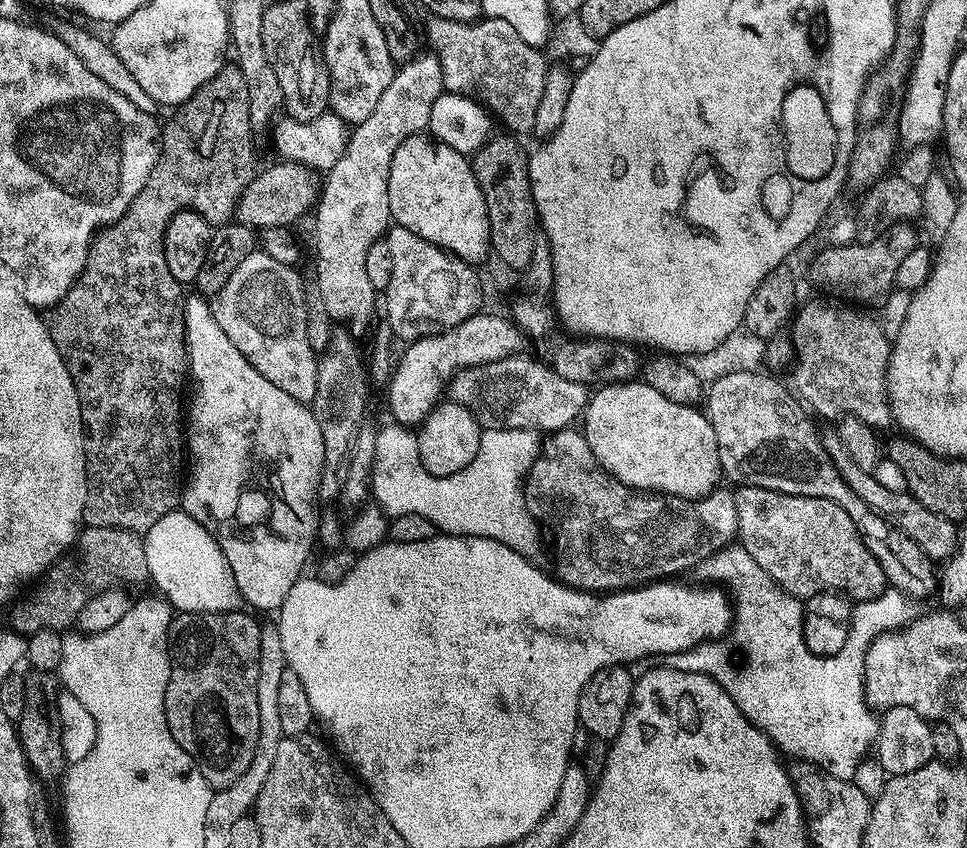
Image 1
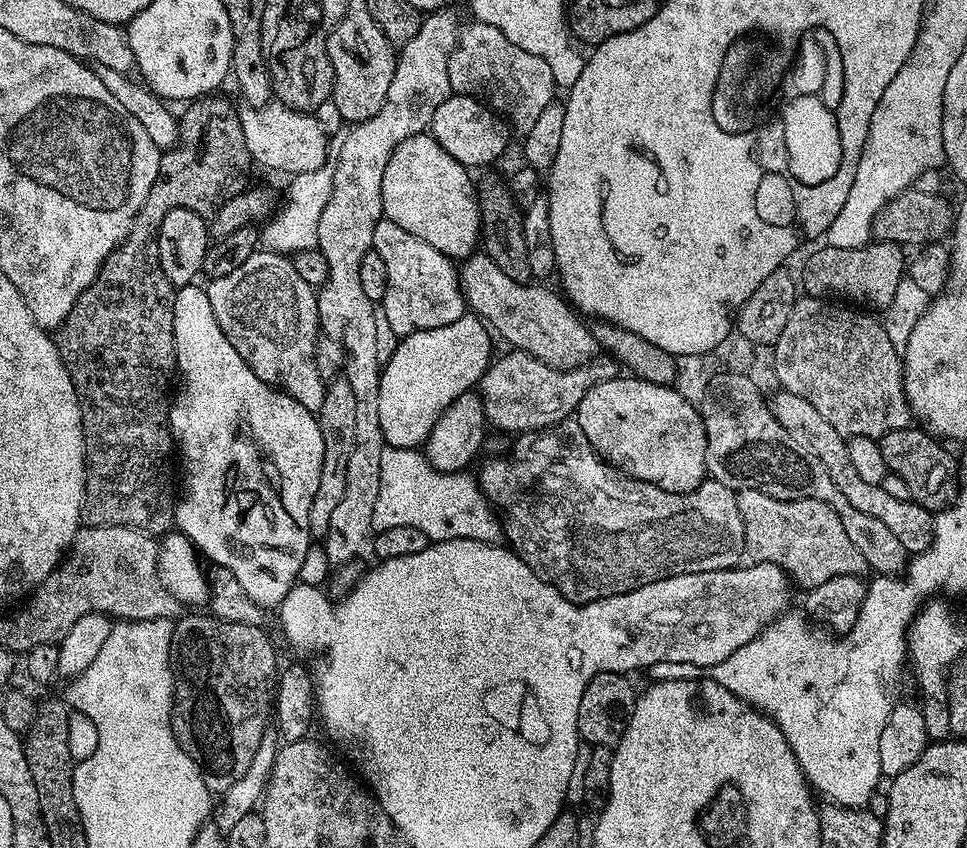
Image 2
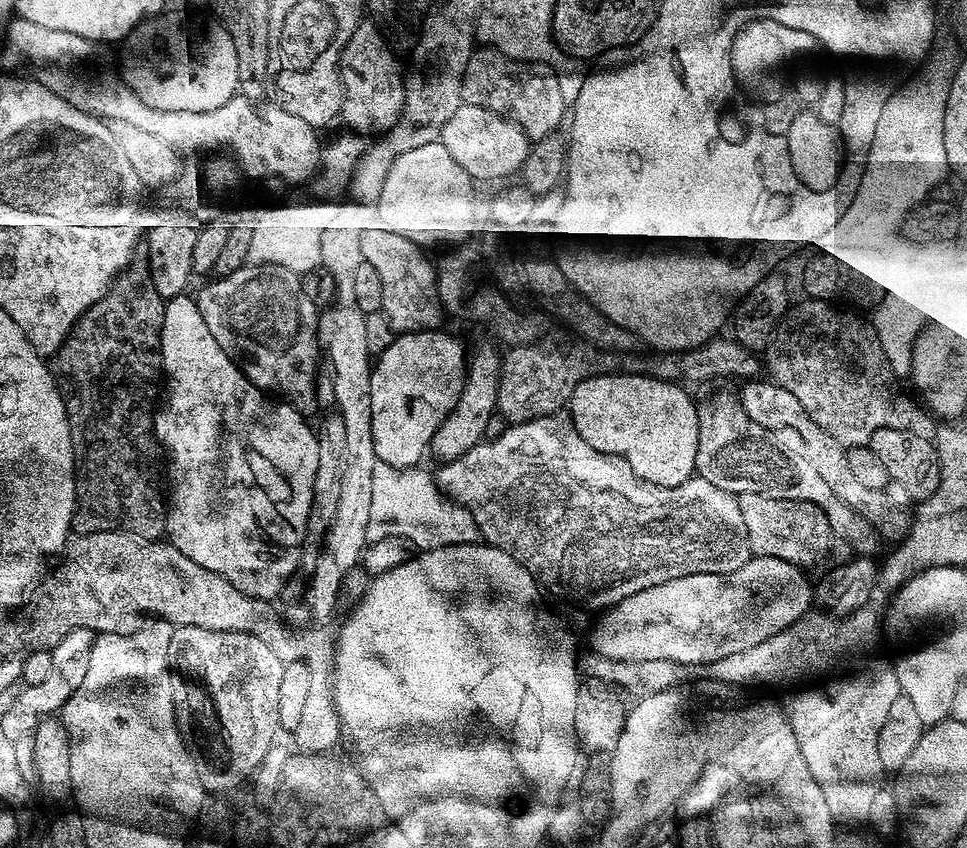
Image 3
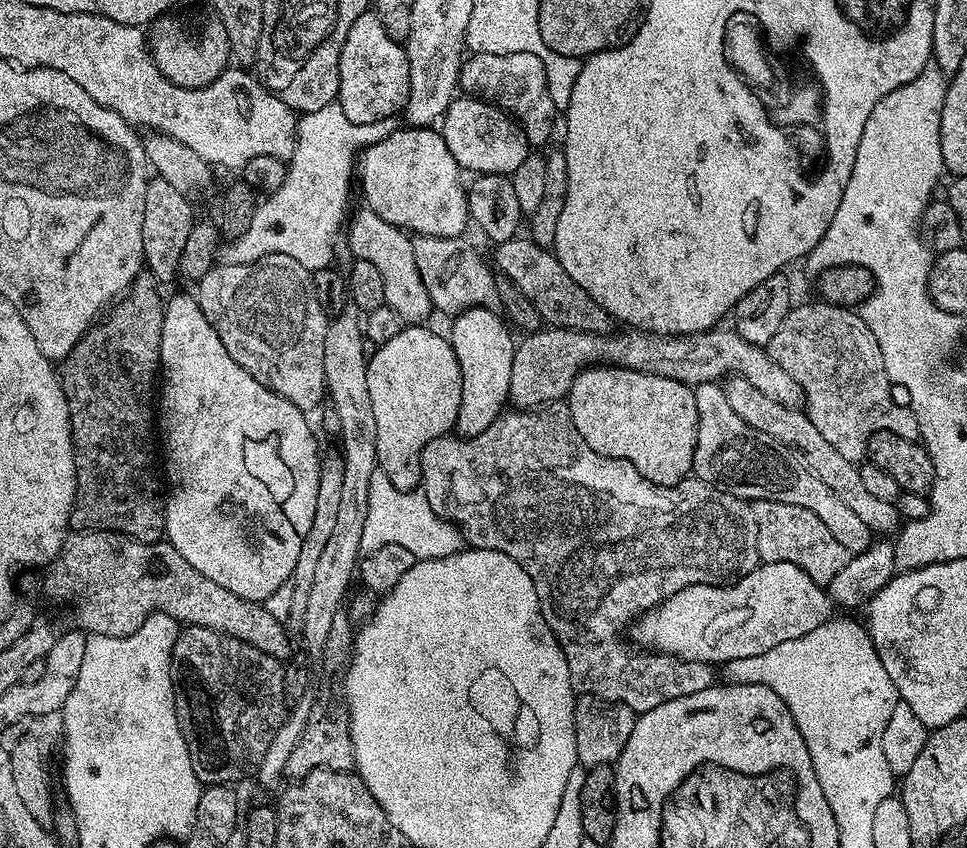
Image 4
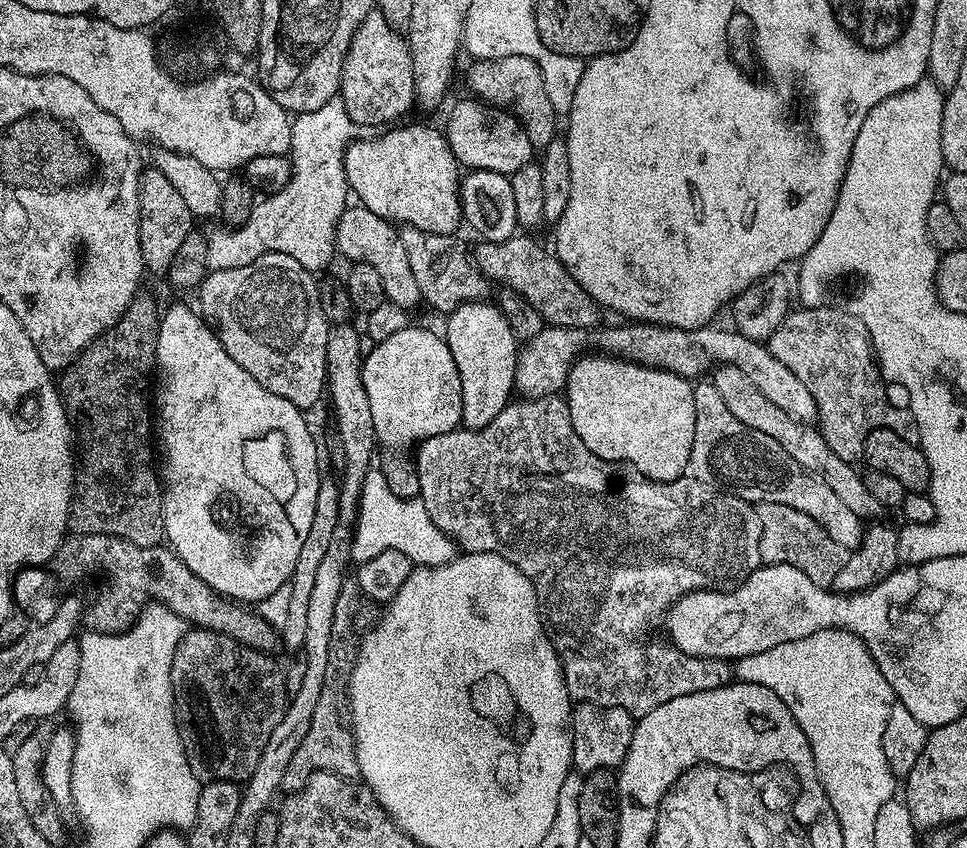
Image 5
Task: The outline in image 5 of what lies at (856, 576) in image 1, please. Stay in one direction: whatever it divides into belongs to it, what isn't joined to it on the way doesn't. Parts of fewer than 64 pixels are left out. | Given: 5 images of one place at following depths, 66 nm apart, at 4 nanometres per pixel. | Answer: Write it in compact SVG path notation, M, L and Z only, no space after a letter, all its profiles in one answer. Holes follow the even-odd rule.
M766 502L756 505L758 522L762 522L762 538L760 539L760 558L764 564L785 564L794 566L810 578L819 588L831 589L834 578L838 578L842 566L846 566L848 553L846 546L834 542L810 514L802 514L802 510L794 510L794 506L782 506L778 502Z

